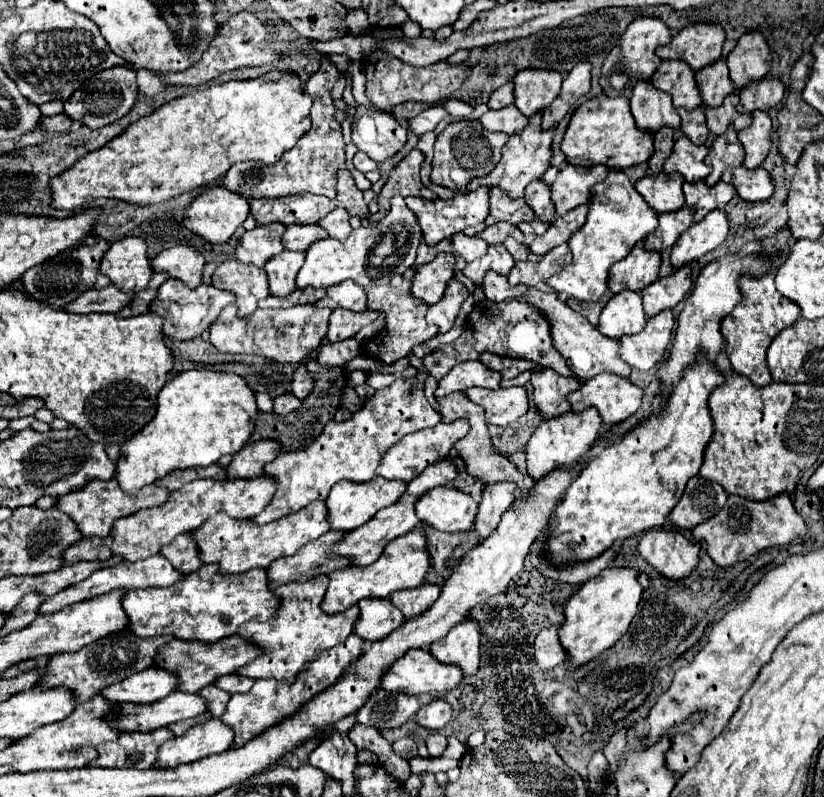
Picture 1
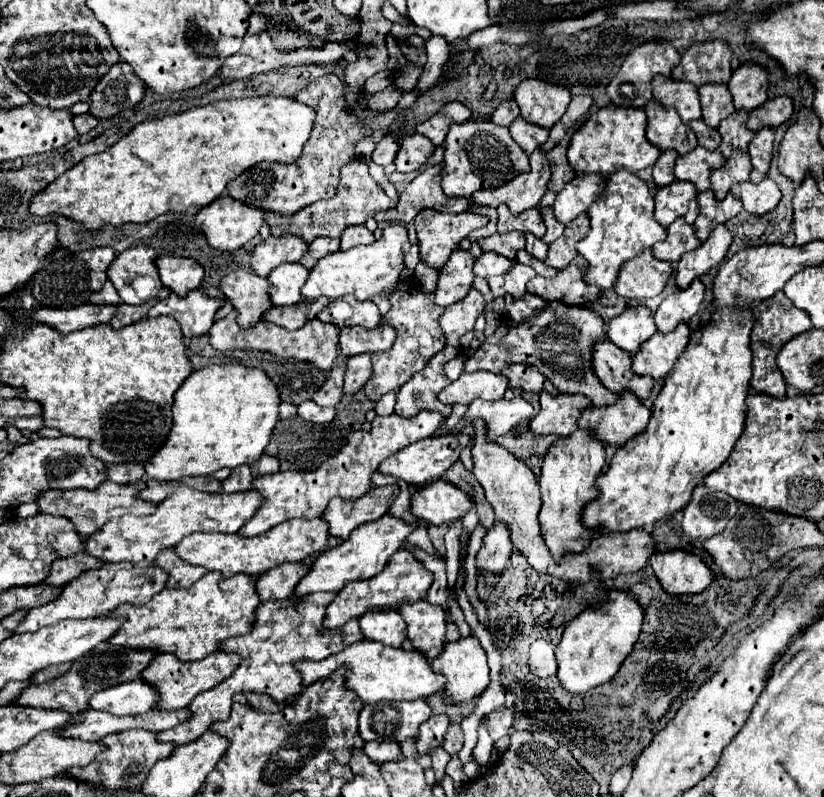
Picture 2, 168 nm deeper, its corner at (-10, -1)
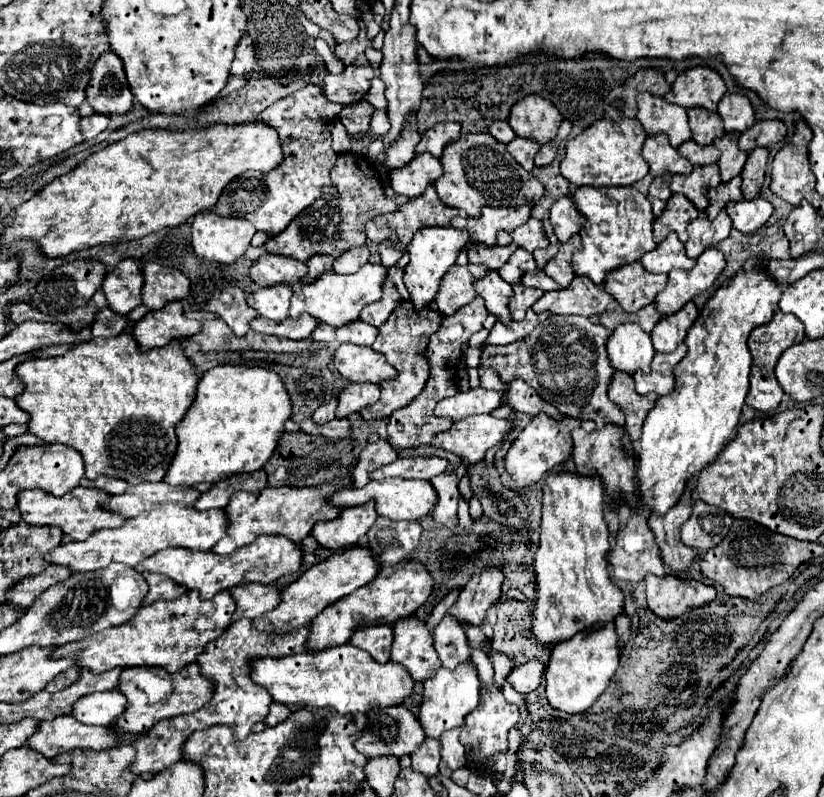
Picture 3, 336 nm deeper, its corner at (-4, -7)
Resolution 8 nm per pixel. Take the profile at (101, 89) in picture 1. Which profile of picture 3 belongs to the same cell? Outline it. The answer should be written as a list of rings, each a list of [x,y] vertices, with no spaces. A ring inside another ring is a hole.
[[[102,54],[92,66],[86,86],[86,102],[98,114],[126,114],[132,108],[132,92],[126,82],[122,62],[116,54]]]

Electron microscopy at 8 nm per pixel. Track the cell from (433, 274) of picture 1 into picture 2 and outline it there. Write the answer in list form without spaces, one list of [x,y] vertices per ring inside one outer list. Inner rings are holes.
[[[466,250],[452,252],[450,260],[440,268],[440,276],[434,292],[436,304],[450,306],[468,294],[474,280],[472,266],[474,266],[474,258]]]

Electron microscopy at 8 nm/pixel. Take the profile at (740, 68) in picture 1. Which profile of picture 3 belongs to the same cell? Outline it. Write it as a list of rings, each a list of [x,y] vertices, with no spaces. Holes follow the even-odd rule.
[[[726,94],[718,106],[718,114],[726,132],[744,132],[754,126],[752,104],[740,94]]]

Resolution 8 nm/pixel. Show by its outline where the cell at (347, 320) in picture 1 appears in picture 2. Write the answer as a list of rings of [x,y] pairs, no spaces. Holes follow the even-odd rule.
[[[380,324],[380,328],[368,330],[368,328],[342,328],[340,330],[340,350],[344,356],[354,356],[362,352],[376,352],[376,350],[388,350],[394,342],[394,328],[390,324]]]

